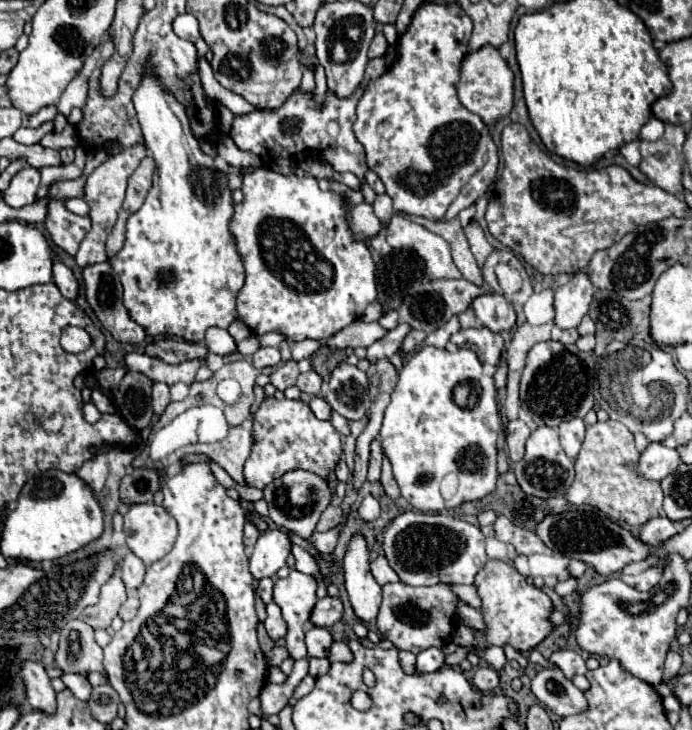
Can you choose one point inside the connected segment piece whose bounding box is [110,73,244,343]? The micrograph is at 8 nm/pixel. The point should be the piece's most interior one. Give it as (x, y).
(179, 268)

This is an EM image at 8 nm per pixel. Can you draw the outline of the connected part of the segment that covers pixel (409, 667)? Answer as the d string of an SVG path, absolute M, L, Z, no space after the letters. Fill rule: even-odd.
M400 651L398 657L400 657L400 665L402 665L402 669L404 669L406 673L414 675L414 673L416 673L416 655L410 653L410 651Z

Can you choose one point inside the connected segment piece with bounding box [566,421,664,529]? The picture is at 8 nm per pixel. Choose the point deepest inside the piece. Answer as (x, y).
(602, 480)

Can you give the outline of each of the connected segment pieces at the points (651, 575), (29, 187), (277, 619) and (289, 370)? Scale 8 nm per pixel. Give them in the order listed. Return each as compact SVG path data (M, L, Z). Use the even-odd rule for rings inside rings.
M648 567L638 575L622 575L622 581L638 591L648 591L660 581L660 577L662 577L662 567Z
M34 167L22 169L12 177L8 189L4 191L4 201L14 209L30 205L36 199L38 185L40 185L40 173Z
M272 601L266 605L266 611L268 611L268 617L264 621L264 627L266 627L270 639L276 641L280 637L286 637L286 621L280 615L280 607Z
M290 359L288 363L284 363L282 367L278 367L278 369L270 375L270 383L272 383L276 389L284 391L286 387L294 385L294 381L296 381L298 375L300 375L300 371L298 371L298 363Z

